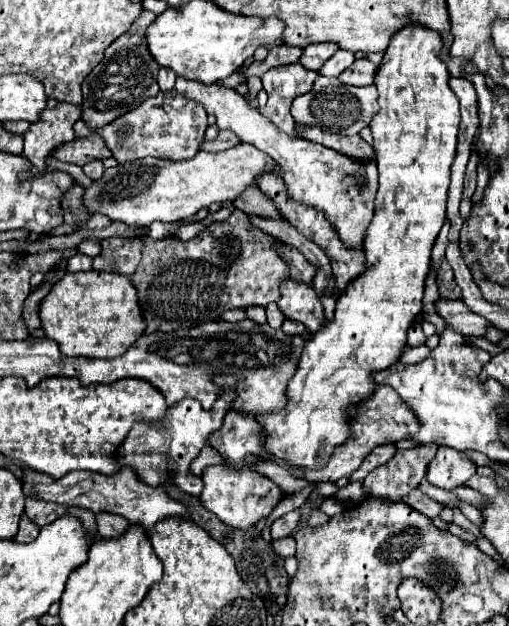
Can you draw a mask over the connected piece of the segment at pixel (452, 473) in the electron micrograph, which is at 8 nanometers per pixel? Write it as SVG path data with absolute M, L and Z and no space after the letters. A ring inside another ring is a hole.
M438 447L436 457L428 465L426 479L434 487L452 491L462 487L474 473L476 467L464 453L450 447Z

